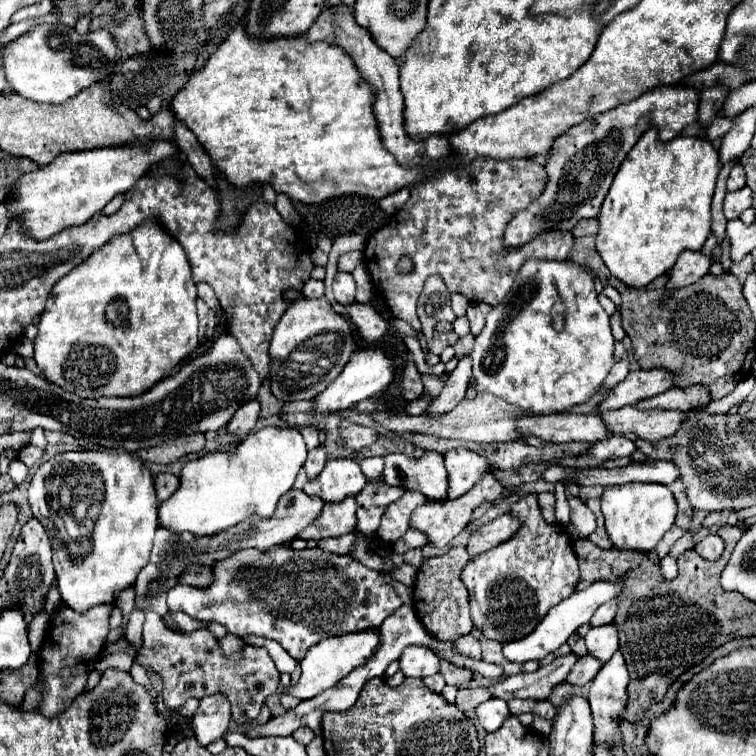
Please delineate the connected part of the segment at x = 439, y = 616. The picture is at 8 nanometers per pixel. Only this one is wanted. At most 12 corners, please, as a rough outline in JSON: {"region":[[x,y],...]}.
{"region":[[456,546],[418,568],[412,606],[426,630],[454,640],[474,628]]}

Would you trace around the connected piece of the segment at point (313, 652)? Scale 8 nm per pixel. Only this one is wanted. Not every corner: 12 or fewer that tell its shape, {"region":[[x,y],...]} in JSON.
{"region":[[374,628],[332,636],[300,660],[288,688],[310,700],[366,664],[380,646]]}

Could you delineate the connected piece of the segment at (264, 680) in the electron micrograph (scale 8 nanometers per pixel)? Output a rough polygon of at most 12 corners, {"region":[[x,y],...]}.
{"region":[[146,612],[136,658],[164,704],[228,696],[250,724],[280,672],[266,648],[224,658],[208,630],[180,634]]}

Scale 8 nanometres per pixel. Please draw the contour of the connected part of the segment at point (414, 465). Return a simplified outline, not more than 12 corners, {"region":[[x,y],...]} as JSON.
{"region":[[438,452],[386,454],[388,484],[442,500],[448,488]]}

